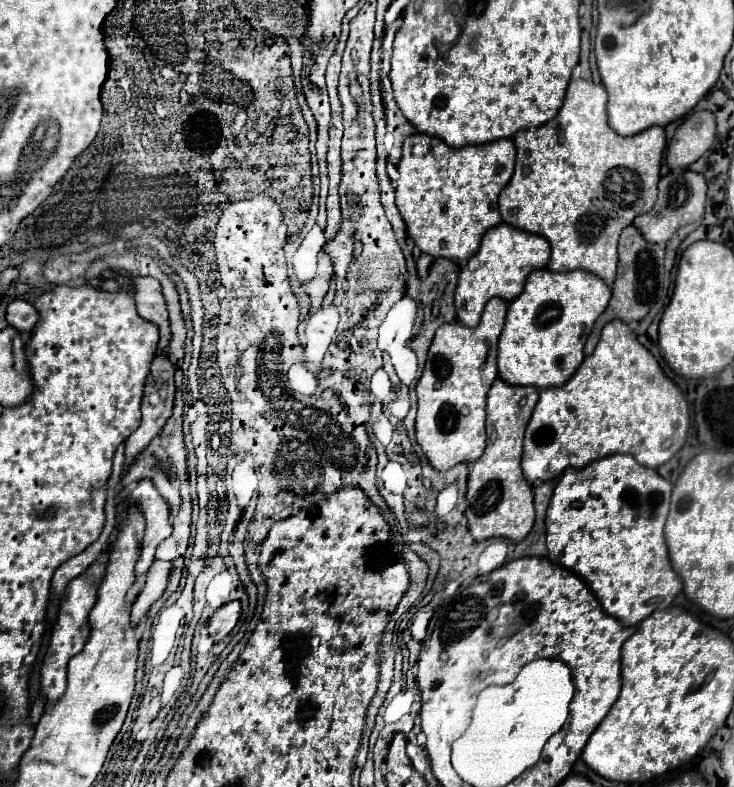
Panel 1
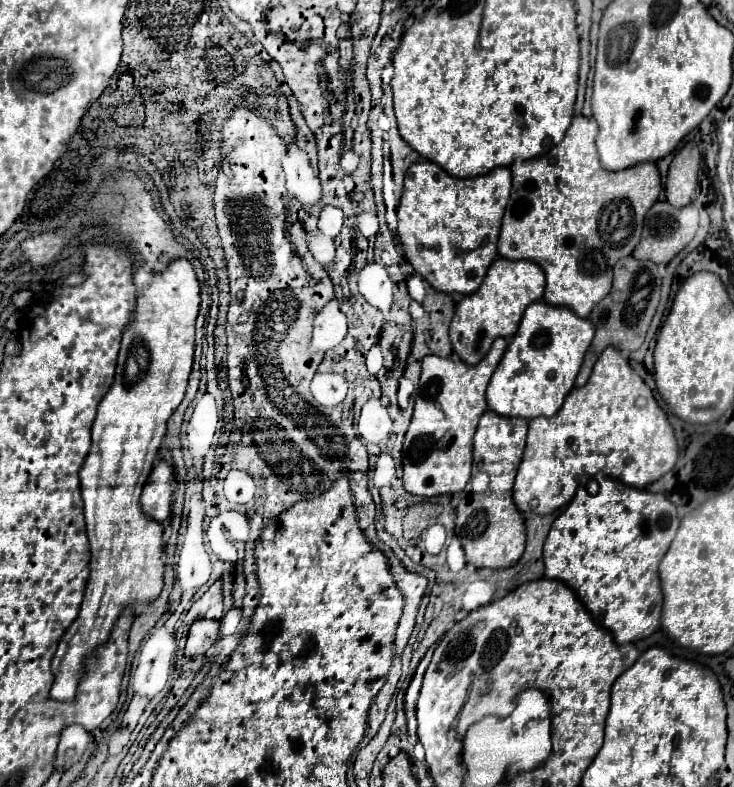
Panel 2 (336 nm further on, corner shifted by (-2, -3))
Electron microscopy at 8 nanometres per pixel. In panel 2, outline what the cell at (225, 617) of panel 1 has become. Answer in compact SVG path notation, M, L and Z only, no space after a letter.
M204 618L196 620L188 632L184 656L196 658L206 654L206 650L216 642L218 634L220 634L220 624L216 620L204 620Z

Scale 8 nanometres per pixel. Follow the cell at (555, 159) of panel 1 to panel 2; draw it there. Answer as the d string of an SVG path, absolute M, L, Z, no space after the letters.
M570 126L564 140L554 148L554 156L548 154L548 156L540 156L536 160L530 160L530 162L524 162L522 166L512 166L512 194L510 194L510 202L506 206L506 212L504 212L504 218L502 218L502 230L500 230L500 238L498 238L498 254L506 260L530 260L538 266L542 266L544 274L546 274L546 290L544 290L544 302L552 304L552 306L566 306L570 308L574 314L578 314L580 318L586 318L592 310L592 306L596 306L600 302L600 298L604 298L610 288L612 288L612 266L632 254L632 250L636 248L636 244L640 242L640 232L642 232L642 224L644 224L644 216L646 212L652 208L652 204L658 200L660 192L662 192L662 184L660 184L660 174L658 174L658 168L654 162L644 162L644 164L638 164L634 168L626 168L622 172L606 172L602 166L600 166L600 160L598 160L598 152L596 152L596 146L594 146L594 138L598 134L598 126Z

